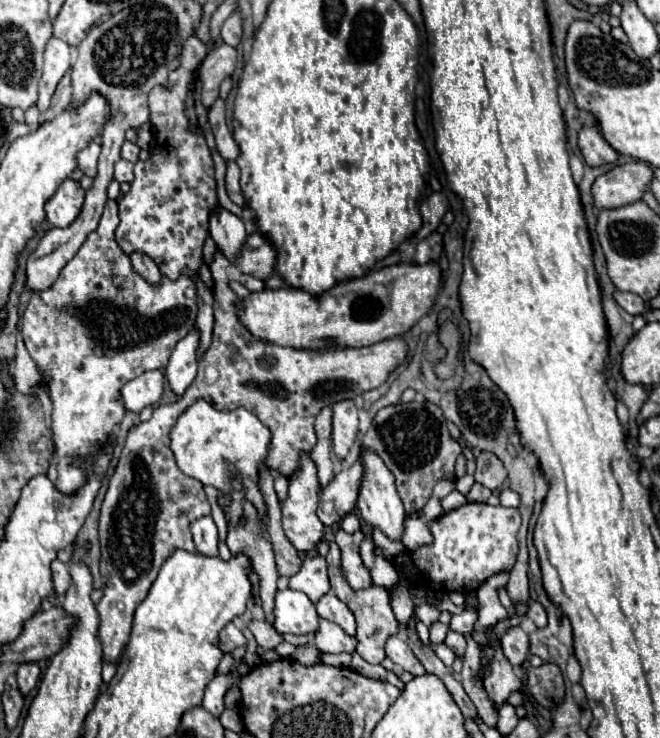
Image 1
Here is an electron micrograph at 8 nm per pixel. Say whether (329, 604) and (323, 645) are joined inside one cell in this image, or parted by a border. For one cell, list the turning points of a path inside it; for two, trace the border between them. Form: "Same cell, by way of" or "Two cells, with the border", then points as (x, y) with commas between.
Two cells, with the border (319, 618), (327, 619), (328, 621), (333, 621), (334, 623), (340, 625), (340, 627), (344, 629), (346, 633), (349, 633), (349, 636), (355, 636)

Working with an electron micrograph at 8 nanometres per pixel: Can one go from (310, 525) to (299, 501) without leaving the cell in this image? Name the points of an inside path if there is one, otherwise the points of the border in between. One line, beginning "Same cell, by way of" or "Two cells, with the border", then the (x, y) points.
Same cell, by way of (301, 514)

